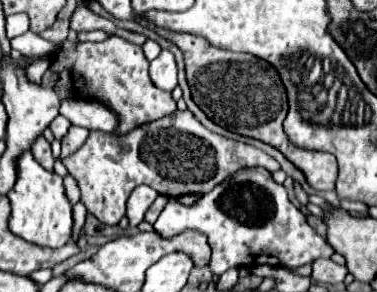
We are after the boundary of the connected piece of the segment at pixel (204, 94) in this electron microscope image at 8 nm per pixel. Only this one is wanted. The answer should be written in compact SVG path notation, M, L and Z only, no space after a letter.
M136 20L142 26L148 26L156 30L162 36L168 36L182 52L186 62L186 76L192 90L194 102L220 126L228 128L230 132L250 136L256 140L262 140L270 146L276 146L290 162L294 162L308 178L308 184L314 190L334 190L336 176L338 176L338 164L336 158L328 152L316 152L316 150L304 150L296 148L288 136L284 136L284 118L288 114L288 96L286 88L272 64L266 60L260 60L252 54L240 54L232 50L222 50L210 46L204 38L192 36L192 34L176 34L166 32L162 28L156 28L154 24L148 24L144 20Z

